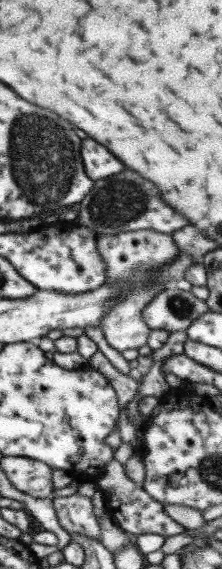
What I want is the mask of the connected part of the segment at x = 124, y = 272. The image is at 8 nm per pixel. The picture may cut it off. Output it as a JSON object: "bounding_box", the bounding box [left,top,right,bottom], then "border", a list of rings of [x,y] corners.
{"bounding_box":[96,229,180,353],"border":[[[149,229],[127,231],[114,235],[100,235],[97,237],[96,243],[97,249],[99,249],[99,253],[101,253],[101,257],[103,257],[105,265],[107,265],[105,281],[109,280],[111,283],[115,281],[117,285],[121,285],[120,302],[117,302],[115,306],[111,306],[111,310],[103,316],[100,328],[103,330],[103,335],[105,335],[105,340],[109,343],[109,346],[117,350],[117,352],[122,353],[123,350],[139,349],[148,344],[147,340],[150,334],[150,329],[145,325],[143,318],[145,306],[149,305],[153,297],[157,297],[157,293],[169,288],[165,284],[155,282],[155,273],[163,265],[169,265],[175,257],[179,256],[180,250],[175,245],[170,234],[158,233]]]}

